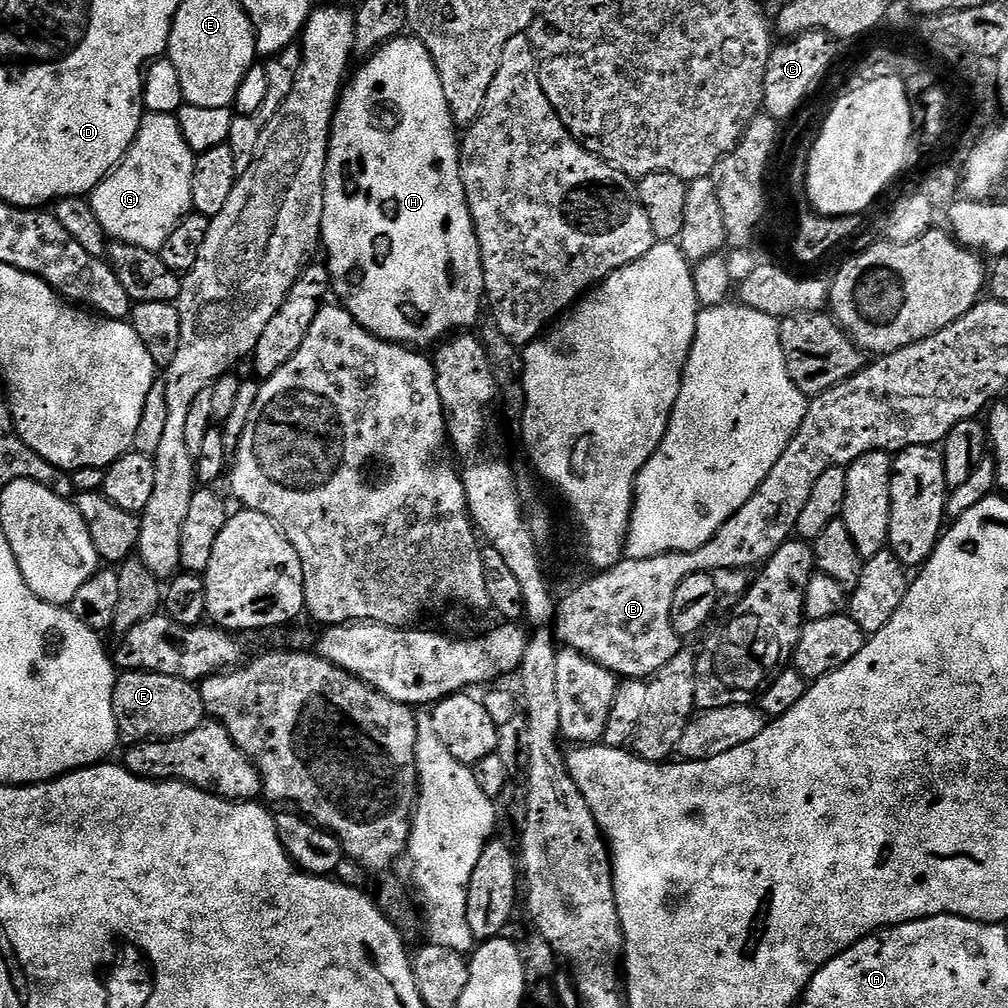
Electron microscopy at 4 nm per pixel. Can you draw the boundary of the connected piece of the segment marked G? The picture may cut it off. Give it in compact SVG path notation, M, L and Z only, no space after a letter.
M149 111L145 115L144 125L138 130L135 142L120 165L90 193L92 209L94 214L98 214L98 222L102 222L105 233L113 241L159 253L166 238L170 238L180 221L193 211L192 179L196 169L196 157L197 153L187 144L182 126L175 115Z

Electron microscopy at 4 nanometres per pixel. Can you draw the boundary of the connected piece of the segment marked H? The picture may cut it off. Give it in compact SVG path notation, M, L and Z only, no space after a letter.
M401 34L388 44L383 44L377 52L371 53L365 60L368 61L357 70L356 77L354 72L350 83L343 89L336 114L332 118L332 137L328 139L320 234L323 251L325 253L328 251L326 266L332 275L331 291L334 296L336 292L335 299L355 318L356 323L375 334L378 339L391 340L393 344L403 344L417 350L428 350L428 347L431 349L437 342L461 330L472 330L480 320L480 308L482 312L482 305L486 300L480 247L460 177L458 125L452 120L450 106L442 90L442 78L438 78L436 63L430 58L430 50L426 50L426 46L422 46L420 40L408 34Z

